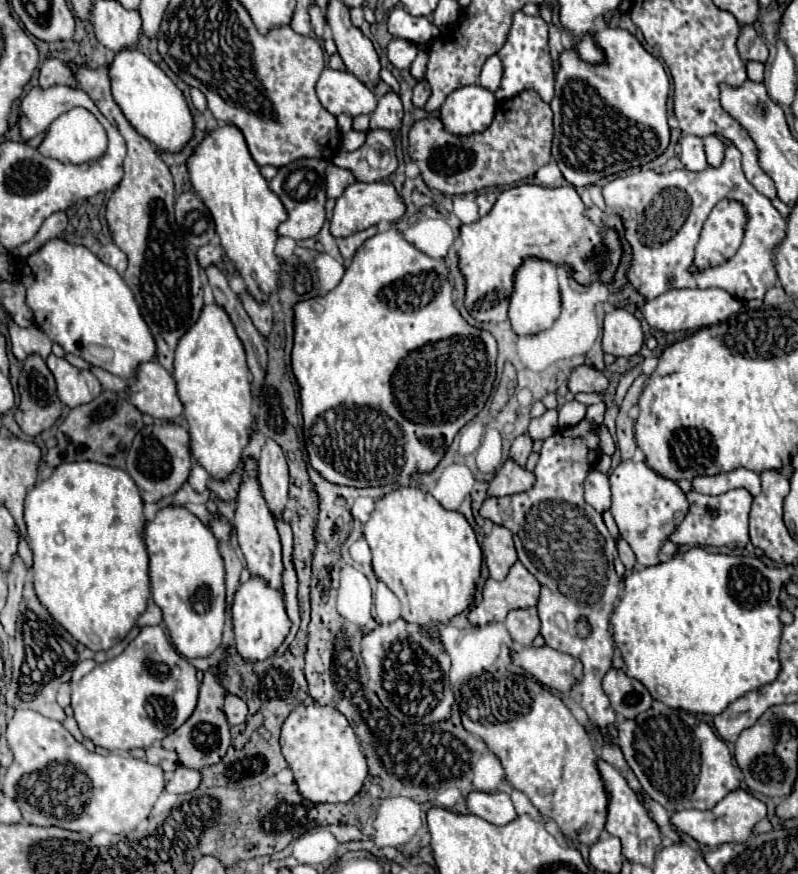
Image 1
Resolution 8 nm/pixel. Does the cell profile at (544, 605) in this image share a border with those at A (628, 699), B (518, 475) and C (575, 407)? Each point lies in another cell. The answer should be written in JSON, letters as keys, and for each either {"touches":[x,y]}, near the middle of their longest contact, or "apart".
{"A":{"touches":[607,695]},"B":{"touches":[516,493]},"C":{"touches":[572,425]}}

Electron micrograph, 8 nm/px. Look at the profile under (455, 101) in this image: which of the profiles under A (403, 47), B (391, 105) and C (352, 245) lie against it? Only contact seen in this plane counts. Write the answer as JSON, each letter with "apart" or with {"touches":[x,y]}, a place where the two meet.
{"A":"apart","B":"apart","C":"apart"}

